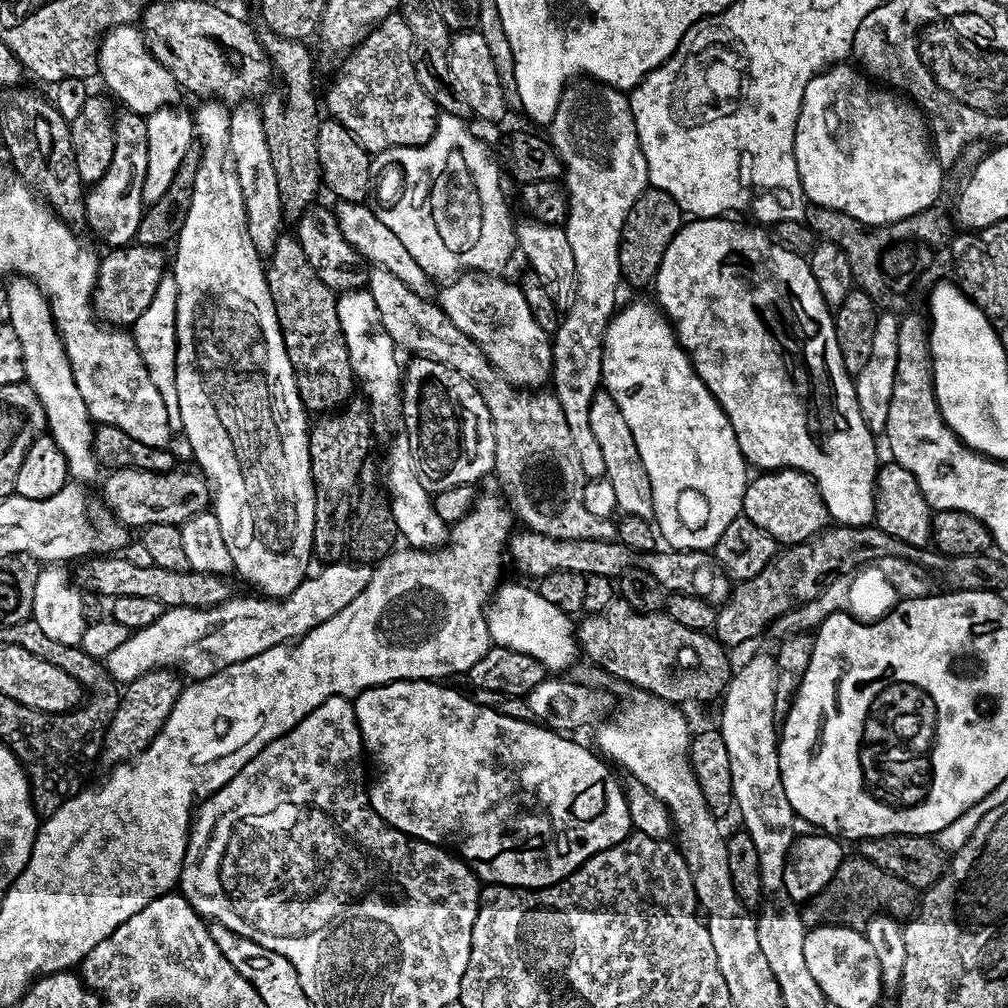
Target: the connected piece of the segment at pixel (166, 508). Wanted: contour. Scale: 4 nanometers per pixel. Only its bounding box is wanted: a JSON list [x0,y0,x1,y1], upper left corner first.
[104,466,210,530]

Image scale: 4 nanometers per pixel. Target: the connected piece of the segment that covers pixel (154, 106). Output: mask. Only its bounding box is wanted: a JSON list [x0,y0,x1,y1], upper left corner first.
[98,24,177,118]

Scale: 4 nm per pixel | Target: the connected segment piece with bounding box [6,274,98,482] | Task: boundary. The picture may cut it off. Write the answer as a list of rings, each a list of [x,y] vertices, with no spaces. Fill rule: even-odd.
[[[16,274],[7,281],[8,318],[14,334],[22,342],[24,359],[24,380],[38,394],[41,406],[44,407],[47,435],[62,450],[65,462],[68,463],[68,474],[73,481],[92,480],[98,471],[96,456],[92,452],[93,421],[78,394],[74,382],[72,367],[64,353],[64,344],[60,341],[60,332],[52,315],[52,305],[44,291],[35,280],[24,274]]]

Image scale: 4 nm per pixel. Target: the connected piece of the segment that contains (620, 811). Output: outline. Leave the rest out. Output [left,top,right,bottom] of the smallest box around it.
[355,680,633,888]

